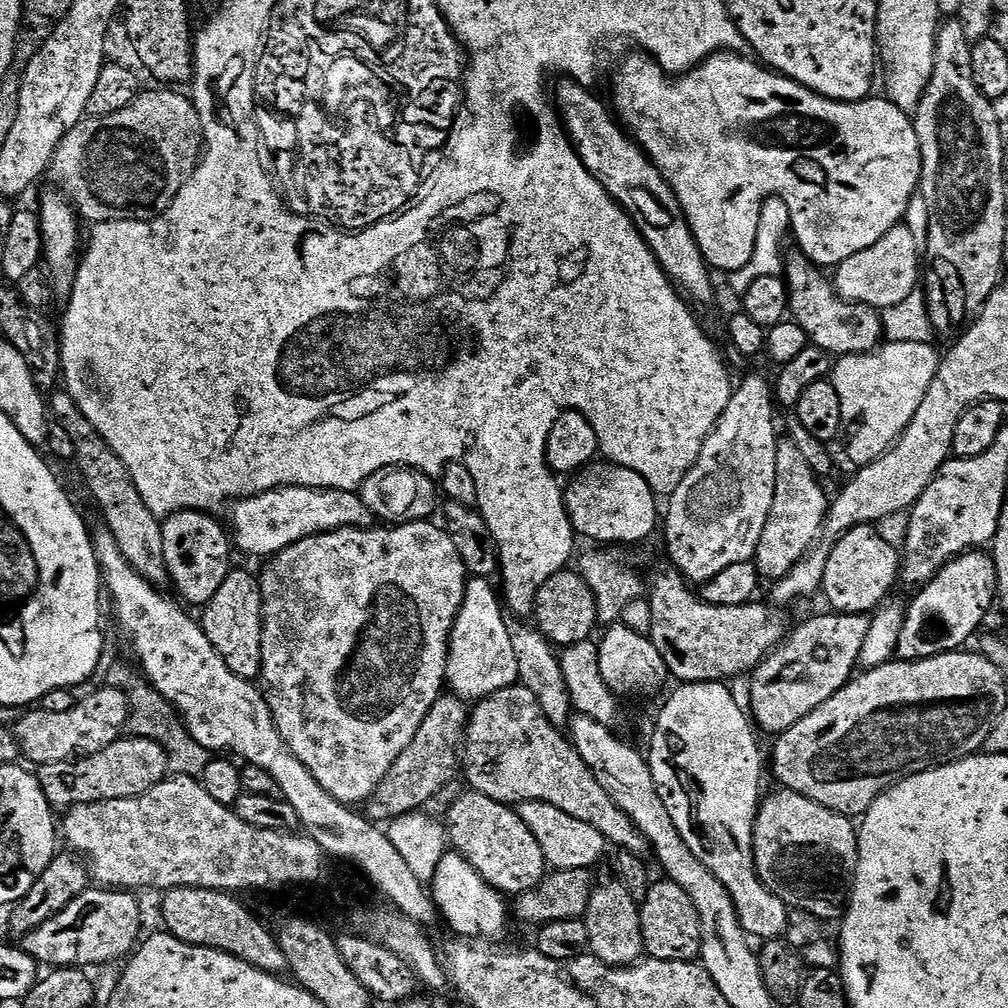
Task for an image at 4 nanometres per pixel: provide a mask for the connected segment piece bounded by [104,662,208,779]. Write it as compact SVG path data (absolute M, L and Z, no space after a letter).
M124 662L112 663L107 672L105 685L129 693L129 733L135 739L156 741L168 756L168 769L173 775L201 779L208 761L208 751L188 732L179 713L168 700L157 694L147 681L132 667Z

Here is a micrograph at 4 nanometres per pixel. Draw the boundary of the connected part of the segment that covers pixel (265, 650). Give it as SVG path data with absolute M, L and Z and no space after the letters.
M427 520L413 524L339 528L333 532L323 532L302 538L302 542L292 544L265 564L268 565L265 566L264 573L259 573L258 576L262 594L262 670L259 679L264 680L264 699L268 701L272 717L278 726L278 734L282 734L294 758L298 758L298 762L310 770L326 794L342 804L363 805L372 799L382 778L390 774L390 766L398 762L398 754L402 754L402 750L414 742L414 734L418 734L426 714L445 691L448 639L452 636L456 615L464 601L464 586L470 579L466 566L462 566L462 558L458 558L458 550L454 542L450 542L450 534L446 534L439 523Z

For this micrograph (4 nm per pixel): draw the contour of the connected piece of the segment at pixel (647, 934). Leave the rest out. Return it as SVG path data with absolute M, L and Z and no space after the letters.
M660 878L649 887L646 898L640 904L640 921L644 951L654 960L673 960L674 962L695 961L702 946L702 922L690 894L673 880Z

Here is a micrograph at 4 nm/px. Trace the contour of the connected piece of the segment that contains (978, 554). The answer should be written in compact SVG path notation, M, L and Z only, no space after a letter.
M987 551L963 552L917 592L912 605L907 605L902 634L898 634L897 660L925 660L942 651L961 651L997 603L996 564Z

